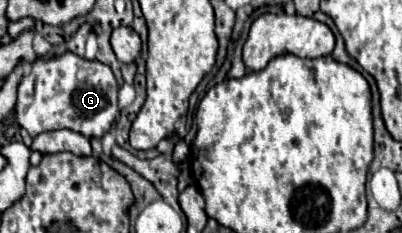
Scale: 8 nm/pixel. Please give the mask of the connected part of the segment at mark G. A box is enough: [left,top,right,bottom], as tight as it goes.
[16,52,118,138]

